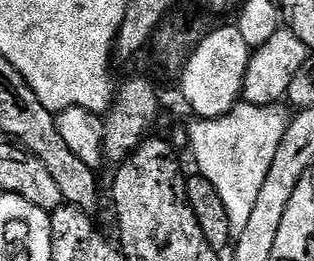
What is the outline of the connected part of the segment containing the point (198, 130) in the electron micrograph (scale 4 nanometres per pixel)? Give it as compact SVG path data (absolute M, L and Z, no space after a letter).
M245 101L234 104L224 117L215 119L191 118L190 133L186 126L178 123L171 127L167 142L177 154L189 147L197 165L197 172L215 186L224 200L228 210L230 234L233 238L240 235L248 225L257 195L268 177L269 166L276 157L276 149L280 145L280 137L284 137L288 115L281 111L281 106L271 105L257 107Z

